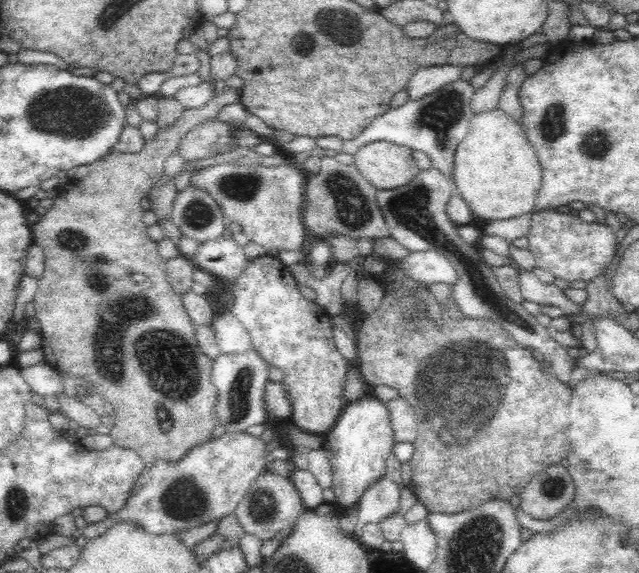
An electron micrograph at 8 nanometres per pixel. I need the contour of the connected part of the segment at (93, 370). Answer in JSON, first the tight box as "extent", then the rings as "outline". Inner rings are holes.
{"extent":[31,85,240,466],"outline":[[[227,85],[225,88],[204,106],[185,109],[172,126],[159,130],[152,140],[145,141],[140,152],[115,151],[98,163],[88,165],[88,175],[65,184],[52,208],[31,224],[33,244],[40,246],[45,256],[45,270],[38,278],[33,299],[35,319],[41,324],[43,360],[61,374],[95,385],[107,407],[113,408],[113,423],[110,424],[113,445],[138,453],[145,466],[152,466],[156,460],[180,462],[193,447],[210,440],[217,424],[213,418],[217,388],[211,381],[212,359],[198,348],[194,323],[183,306],[181,295],[168,282],[165,262],[158,253],[157,244],[148,237],[147,226],[142,221],[145,211],[141,200],[164,176],[165,160],[177,150],[180,139],[189,130],[202,121],[214,119],[222,106],[240,103],[239,89]],[[132,258],[140,258],[140,268],[144,262],[144,270],[149,271],[132,270]],[[156,260],[158,266],[154,268],[152,264]],[[126,272],[148,274],[148,282],[142,286],[128,284],[123,275]],[[158,410],[166,410],[169,414],[166,426],[158,419]]]}

